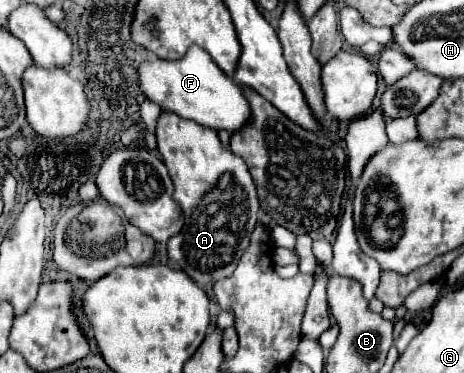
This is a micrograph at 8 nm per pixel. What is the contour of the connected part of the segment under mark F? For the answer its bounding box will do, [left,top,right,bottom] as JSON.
[139,46,251,134]

